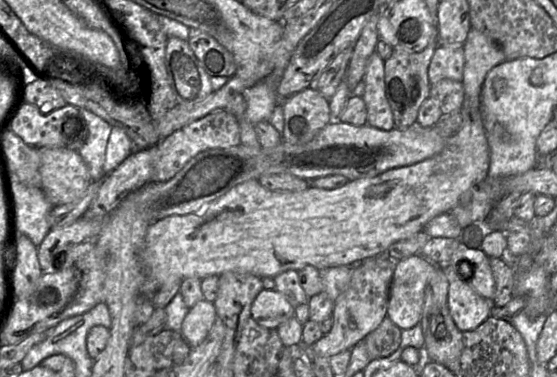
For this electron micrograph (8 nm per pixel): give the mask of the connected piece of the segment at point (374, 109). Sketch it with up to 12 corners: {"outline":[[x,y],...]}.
{"outline":[[376,51],[363,77],[367,125],[395,124],[385,92],[384,62]]}

